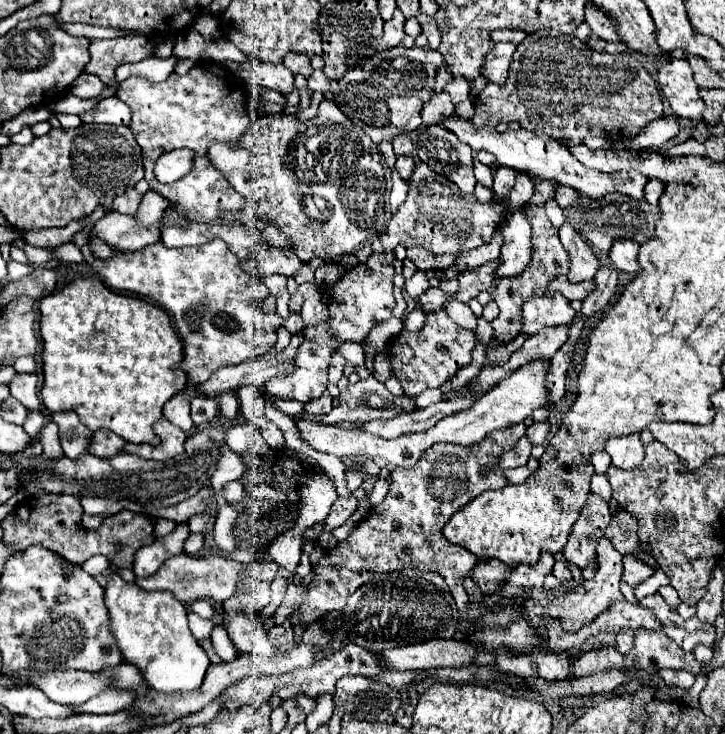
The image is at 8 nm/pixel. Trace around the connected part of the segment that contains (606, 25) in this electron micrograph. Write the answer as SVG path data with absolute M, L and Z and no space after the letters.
M587 4L585 8L585 22L591 26L591 30L607 40L607 42L619 42L617 32L615 32L615 22L607 16L603 16L603 12L599 12L599 8L595 8L593 4Z

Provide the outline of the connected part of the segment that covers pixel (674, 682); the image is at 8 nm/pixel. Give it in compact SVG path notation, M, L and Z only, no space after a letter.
M663 670L657 672L659 678L665 682L665 686L669 688L691 688L695 682L695 676L691 676L689 672L675 672L675 670Z

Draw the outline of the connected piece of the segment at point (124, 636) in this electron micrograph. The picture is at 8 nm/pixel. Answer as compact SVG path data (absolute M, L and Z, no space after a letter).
M111 572L105 586L105 606L109 612L109 630L125 662L135 664L147 684L163 694L197 690L209 668L207 652L197 644L187 626L187 610L169 592L147 592L137 584L125 582Z

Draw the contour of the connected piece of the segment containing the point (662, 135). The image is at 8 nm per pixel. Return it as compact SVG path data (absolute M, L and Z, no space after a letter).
M661 118L651 122L649 126L643 128L643 132L631 140L625 140L627 148L633 150L645 150L649 146L663 146L667 140L671 140L679 132L679 122L677 118Z

